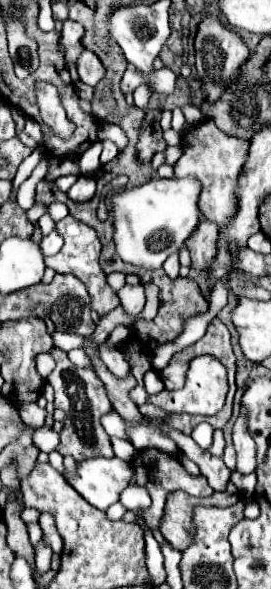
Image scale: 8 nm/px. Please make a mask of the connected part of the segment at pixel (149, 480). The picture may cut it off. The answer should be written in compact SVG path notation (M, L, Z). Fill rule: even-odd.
M142 451L140 455L136 455L132 465L134 465L132 483L134 485L144 485L150 491L150 497L152 497L152 505L142 513L146 525L152 531L160 529L160 521L162 521L162 515L164 515L164 503L166 503L168 493L178 491L178 489L182 489L182 491L186 491L188 495L194 495L194 497L208 497L208 495L214 493L214 489L208 485L208 481L202 475L192 477L190 473L186 473L186 469L180 465L178 459L172 459L172 455L164 455L160 451Z

